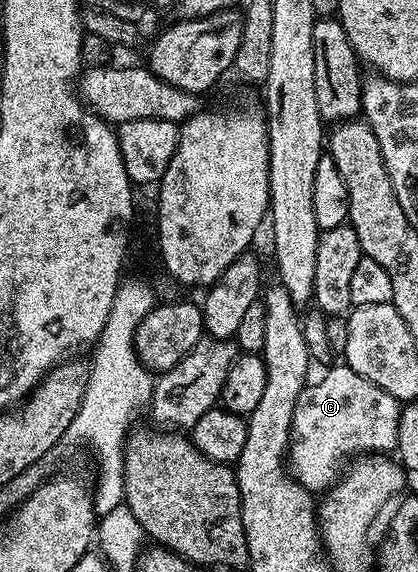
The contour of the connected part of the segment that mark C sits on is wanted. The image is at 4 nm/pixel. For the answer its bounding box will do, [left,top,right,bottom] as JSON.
[289,364,401,495]

